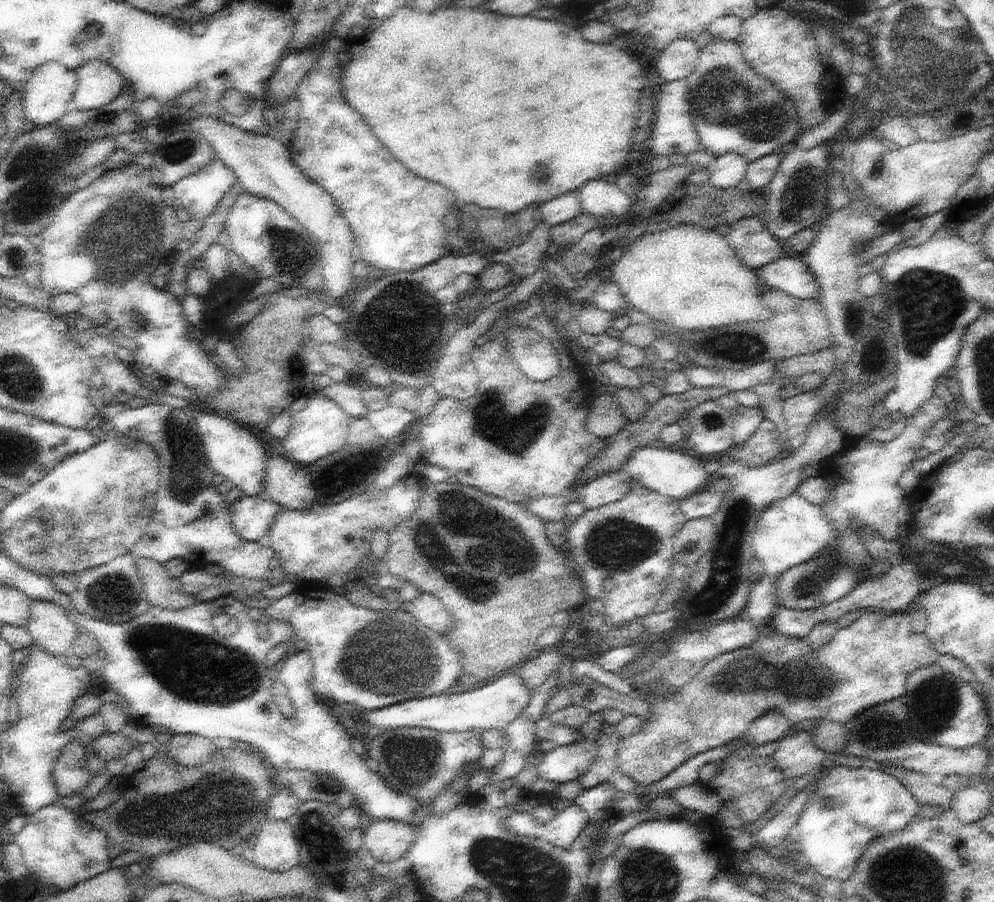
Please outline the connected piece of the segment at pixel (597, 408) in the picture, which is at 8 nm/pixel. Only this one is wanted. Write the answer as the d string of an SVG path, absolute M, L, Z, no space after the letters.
M600 394L587 417L587 430L600 439L608 439L624 429L629 421L613 394Z

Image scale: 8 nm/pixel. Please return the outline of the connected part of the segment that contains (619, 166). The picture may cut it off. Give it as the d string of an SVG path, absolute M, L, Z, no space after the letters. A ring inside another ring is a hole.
M442 6L430 14L418 14L412 8L400 8L392 18L384 20L368 34L368 38L348 45L352 60L342 65L342 90L344 100L360 113L376 138L388 149L392 157L426 180L440 182L452 190L460 204L480 208L496 208L508 214L520 212L526 206L543 205L566 192L580 190L596 178L615 178L626 170L636 136L638 114L645 107L642 100L644 66L631 56L623 44L596 44L582 36L581 29L554 19L540 19L531 15L496 14L486 6L456 8Z

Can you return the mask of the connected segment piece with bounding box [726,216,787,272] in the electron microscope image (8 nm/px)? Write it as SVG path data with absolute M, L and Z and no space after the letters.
M748 217L734 222L727 240L745 266L756 272L787 254L767 230L763 217Z

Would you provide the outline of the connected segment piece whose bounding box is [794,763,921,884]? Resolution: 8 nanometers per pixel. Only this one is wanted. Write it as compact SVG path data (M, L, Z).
M833 763L828 767L820 766L816 770L822 770L824 776L816 782L818 790L812 792L806 808L802 810L800 818L794 825L794 834L796 841L800 844L803 857L822 881L827 878L835 878L843 884L852 876L852 872L854 872L862 852L868 848L868 844L886 832L898 833L903 830L917 818L916 814L918 814L921 805L898 778L887 772L882 772L872 764L854 768Z

